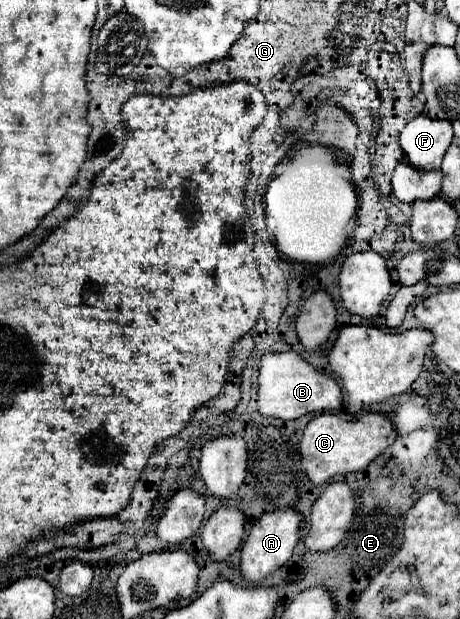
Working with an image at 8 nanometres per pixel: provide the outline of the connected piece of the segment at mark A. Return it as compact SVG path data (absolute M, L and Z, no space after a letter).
M296 509L270 511L266 515L260 515L254 521L252 531L242 547L242 575L246 577L246 581L258 585L258 583L262 583L262 579L266 575L274 573L284 563L288 563L288 559L292 557L292 551L300 539L300 521L302 521L302 515Z

